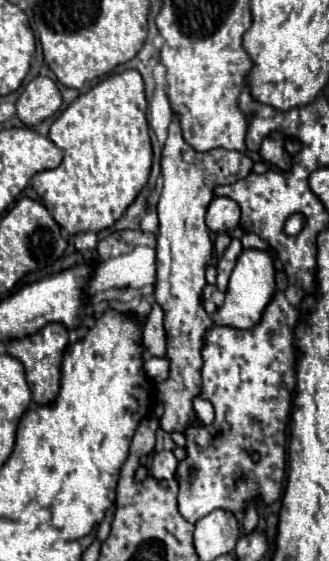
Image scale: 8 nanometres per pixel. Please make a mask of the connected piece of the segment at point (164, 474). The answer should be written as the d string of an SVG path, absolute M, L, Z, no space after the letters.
M156 452L152 458L152 466L150 466L150 476L158 478L158 480L170 480L174 478L178 460L174 458L172 452Z

